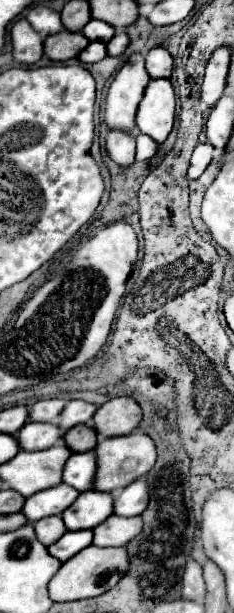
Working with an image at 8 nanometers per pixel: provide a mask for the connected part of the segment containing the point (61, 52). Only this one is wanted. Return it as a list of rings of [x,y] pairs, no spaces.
[[[61,30],[61,32],[51,34],[51,36],[47,36],[47,38],[43,40],[43,52],[45,52],[45,56],[49,56],[51,60],[59,62],[59,60],[75,58],[87,44],[89,44],[89,40],[83,38],[81,32]]]

